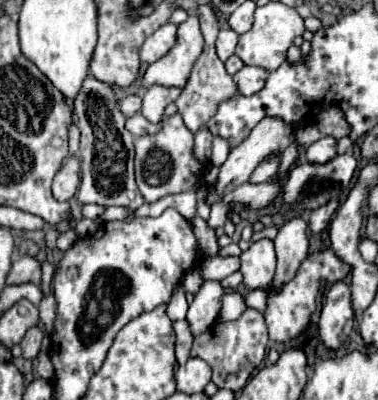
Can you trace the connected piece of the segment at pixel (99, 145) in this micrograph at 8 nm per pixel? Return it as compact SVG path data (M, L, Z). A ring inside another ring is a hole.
M89 73L81 85L81 91L73 99L73 107L81 131L79 155L83 157L83 165L81 165L81 187L77 191L81 203L99 203L105 207L125 205L131 209L141 207L145 199L141 197L133 175L135 137L125 129L127 117L119 109L113 85L105 85L103 81L97 81Z

